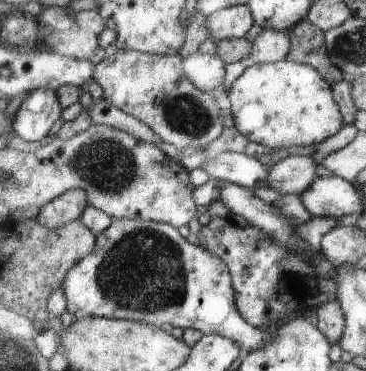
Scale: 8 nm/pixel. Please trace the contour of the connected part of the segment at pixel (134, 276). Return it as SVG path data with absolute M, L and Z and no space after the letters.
M128 218L116 219L108 229L105 229L100 235L97 235L97 242L95 249L91 254L88 254L83 260L80 260L71 270L67 271L66 277L63 281L63 290L66 294L68 305L67 311L73 313L77 320L83 320L87 317L108 318L117 320L132 320L135 322L142 322L152 324L160 327L164 323L170 323L174 328L180 327L182 329L197 329L204 336L210 334L218 334L222 337L235 341L244 351L244 353L252 353L258 351L260 348L266 347L271 341L270 333L267 330L255 328L247 319L239 312L239 308L235 306L235 288L233 287L233 277L229 270L228 264L225 263L220 256L213 254L208 248L202 245L190 243L175 225L166 222L157 222L152 220L145 220L144 218Z

